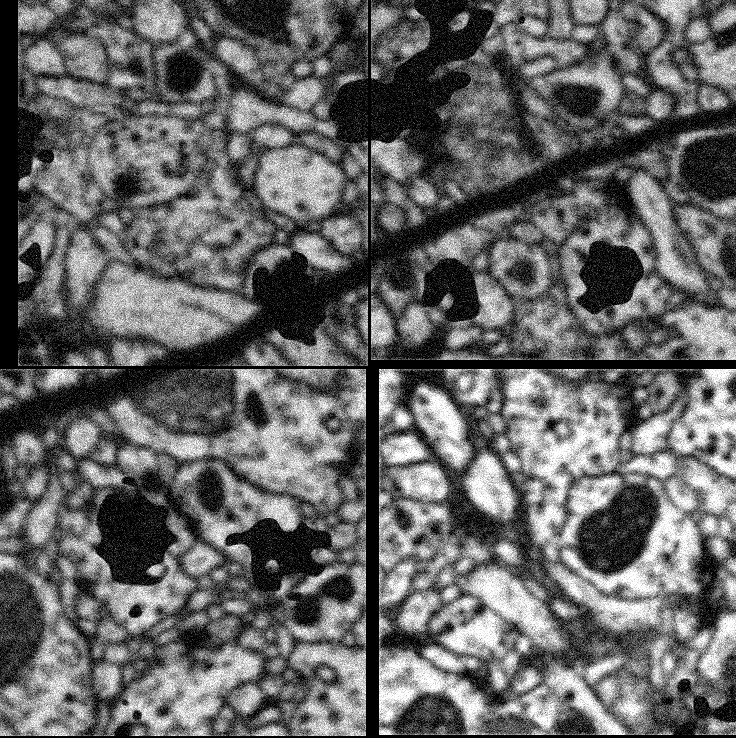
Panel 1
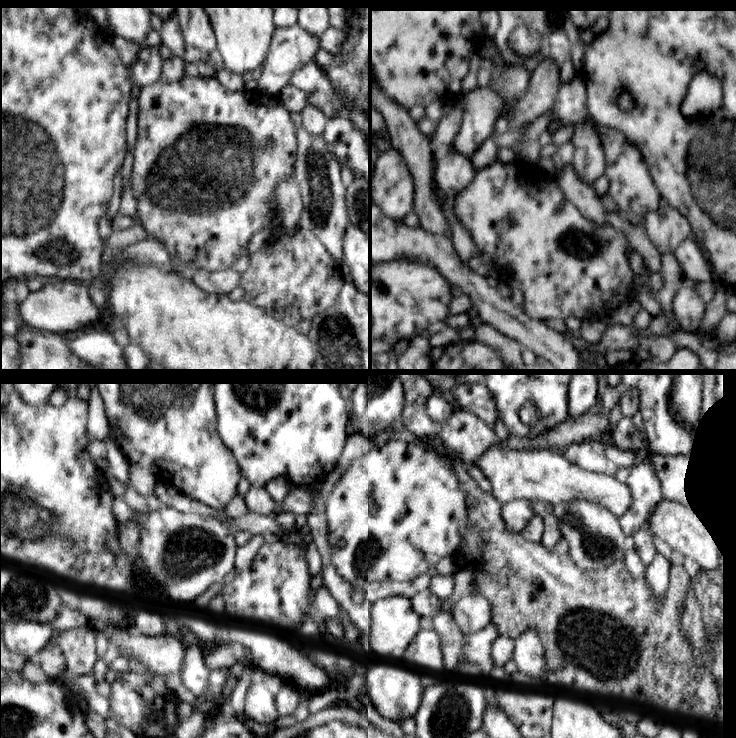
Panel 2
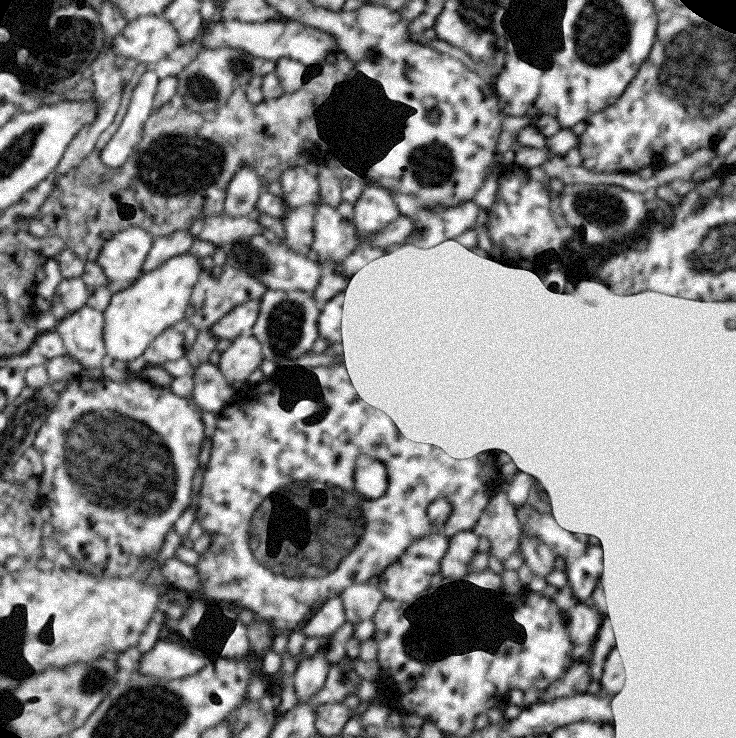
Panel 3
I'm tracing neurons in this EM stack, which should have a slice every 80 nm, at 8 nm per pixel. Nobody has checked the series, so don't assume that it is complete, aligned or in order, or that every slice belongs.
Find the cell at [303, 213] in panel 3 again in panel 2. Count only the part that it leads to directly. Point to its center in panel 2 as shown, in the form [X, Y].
[451, 643]

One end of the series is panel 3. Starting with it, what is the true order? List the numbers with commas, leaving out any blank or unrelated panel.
3, 2, 1

